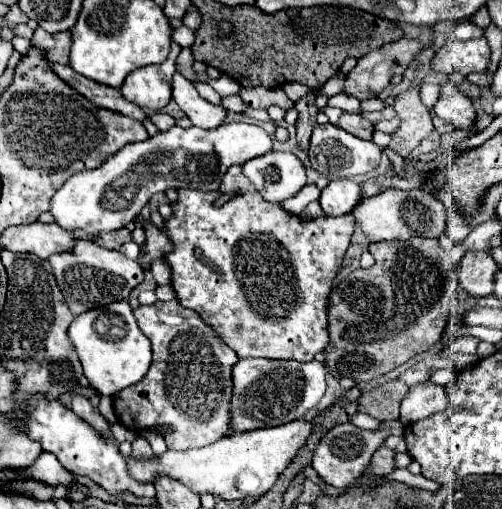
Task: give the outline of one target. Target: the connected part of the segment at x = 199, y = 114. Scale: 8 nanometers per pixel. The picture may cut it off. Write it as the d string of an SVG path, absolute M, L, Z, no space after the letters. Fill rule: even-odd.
M174 73L172 77L172 99L178 103L178 107L188 115L192 125L202 129L214 129L224 123L226 109L216 107L212 103L206 103L192 81L182 77L180 73Z

